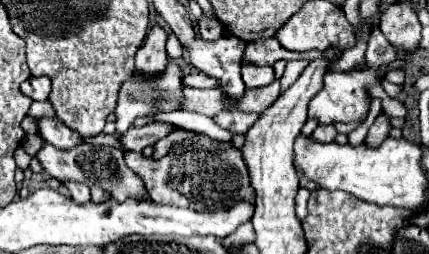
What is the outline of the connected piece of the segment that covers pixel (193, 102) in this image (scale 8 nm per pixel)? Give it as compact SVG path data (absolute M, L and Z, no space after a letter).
M184 85L184 111L196 111L208 117L218 115L220 111L224 111L224 103L222 103L222 95L218 93L218 89L188 89Z

